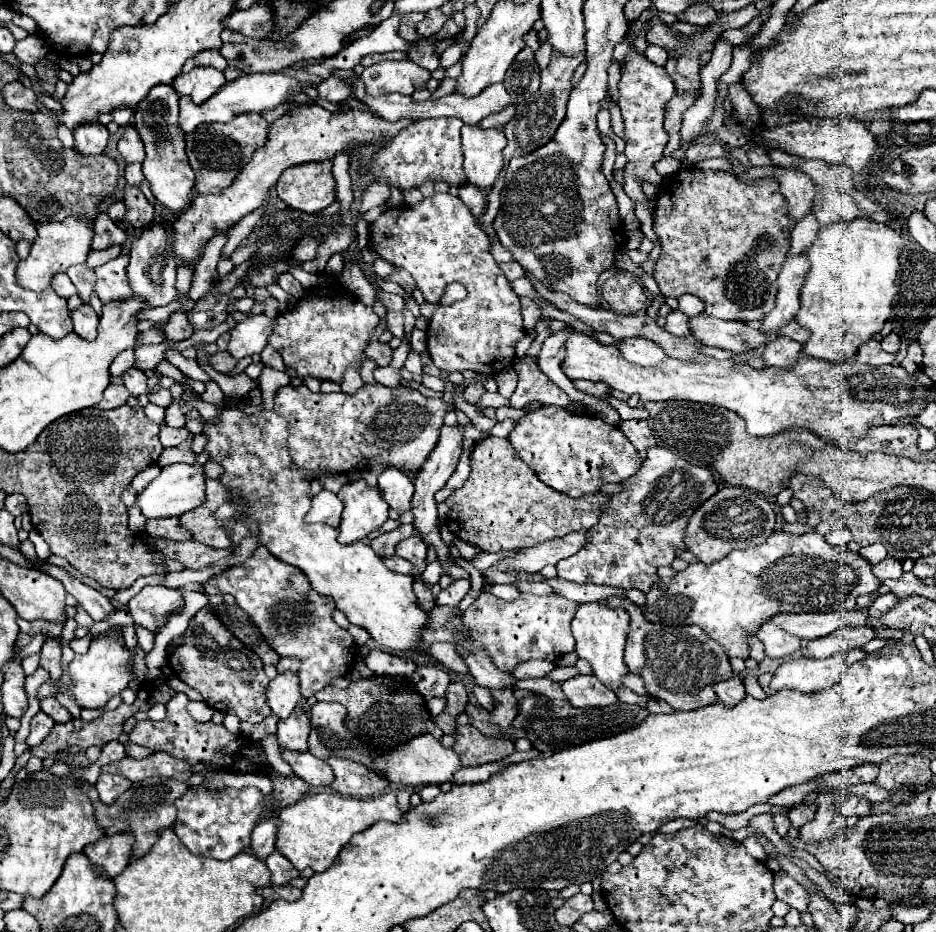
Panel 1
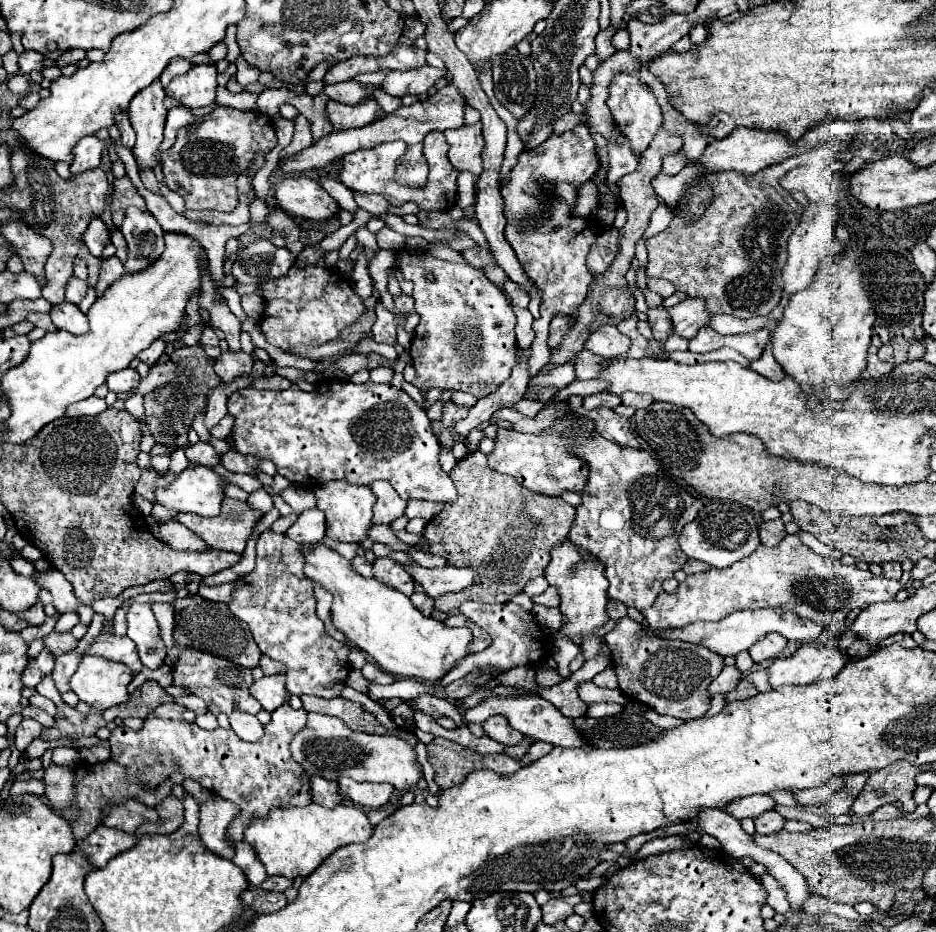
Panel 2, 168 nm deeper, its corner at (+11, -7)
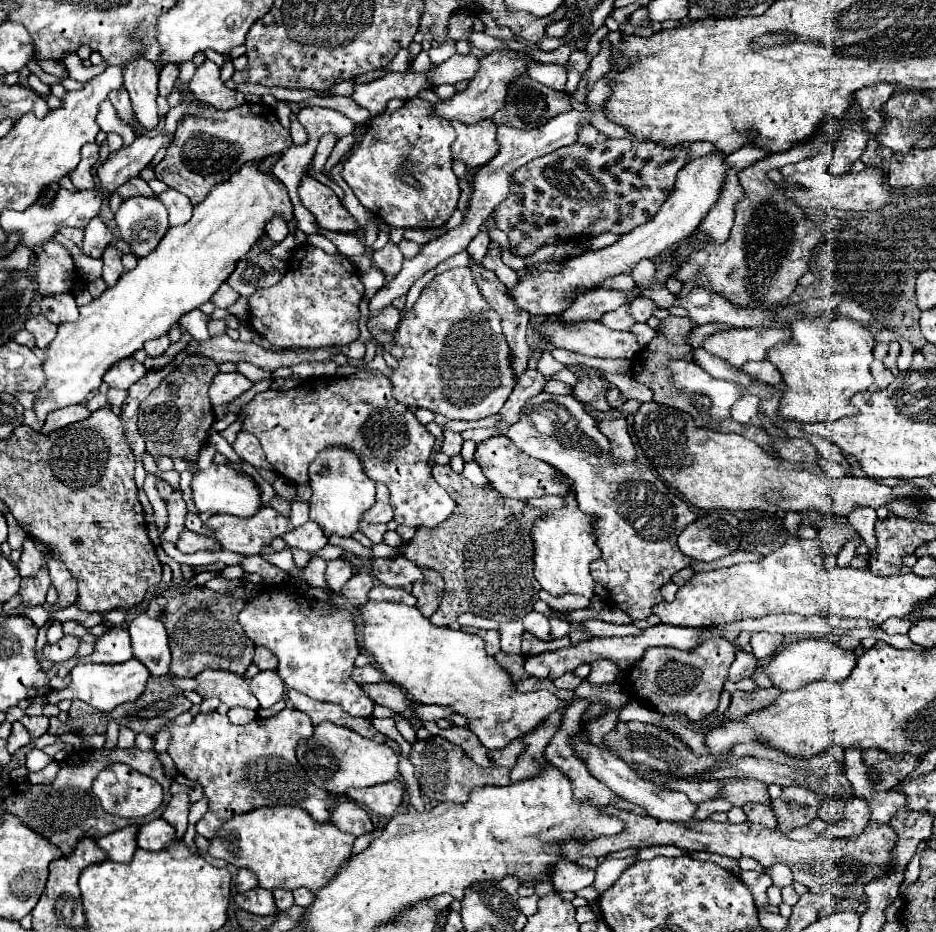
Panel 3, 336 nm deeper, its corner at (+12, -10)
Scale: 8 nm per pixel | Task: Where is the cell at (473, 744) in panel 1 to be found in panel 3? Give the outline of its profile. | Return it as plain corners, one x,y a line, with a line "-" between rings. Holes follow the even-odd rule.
431,736
429,740
417,740
411,748
411,764
415,766
415,776
419,780
421,792
429,798
429,800
451,800
457,804
467,802
471,788
477,786
507,786
511,784
509,778
509,768
481,768
477,766
459,746
439,738
439,736

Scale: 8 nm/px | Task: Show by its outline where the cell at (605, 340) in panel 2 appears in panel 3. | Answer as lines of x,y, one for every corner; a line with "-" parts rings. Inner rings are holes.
549,318
547,322
541,322
537,326
537,332
541,336
551,338
551,344
555,348
565,348
565,350
573,350
585,356
595,356
595,358
633,358
639,350
637,338
631,332
617,332
611,330
607,326
603,326
601,322
575,322
575,326
559,326
559,322
555,322
555,318

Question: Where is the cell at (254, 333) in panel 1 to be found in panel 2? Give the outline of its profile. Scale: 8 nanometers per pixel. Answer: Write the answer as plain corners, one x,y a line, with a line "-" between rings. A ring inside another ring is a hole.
224,351
214,363
214,371
222,383
230,383
232,379
248,375
252,371
252,357
244,351

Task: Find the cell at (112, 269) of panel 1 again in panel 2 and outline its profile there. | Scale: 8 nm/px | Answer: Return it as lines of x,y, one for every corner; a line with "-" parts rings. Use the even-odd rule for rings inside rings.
112,255
108,259
102,259
102,265
100,265
100,279
98,279
98,285
96,285
96,293
102,295
116,279
120,279
124,275
124,265
122,261

